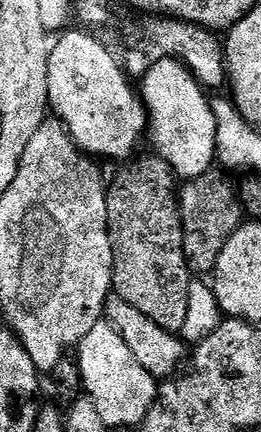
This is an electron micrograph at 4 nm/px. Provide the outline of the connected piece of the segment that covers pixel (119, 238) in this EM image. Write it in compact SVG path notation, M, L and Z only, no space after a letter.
M154 154L141 156L134 162L120 167L123 169L116 174L115 181L110 181L107 190L107 228L111 232L115 263L113 292L125 302L129 302L133 310L141 310L145 318L157 322L161 330L179 334L182 333L185 322L189 318L189 294L193 273L187 267L183 249L183 223L177 203L177 180L171 168L160 156Z

